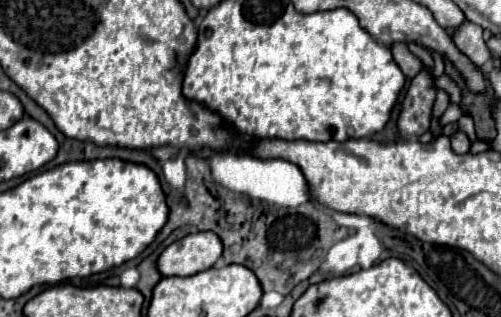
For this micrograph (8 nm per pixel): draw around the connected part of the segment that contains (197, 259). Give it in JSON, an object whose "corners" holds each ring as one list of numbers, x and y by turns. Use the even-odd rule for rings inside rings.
{"corners":[[199,231,171,243,159,255,157,269,161,275,195,275,213,267,221,253,223,243,213,231]]}

